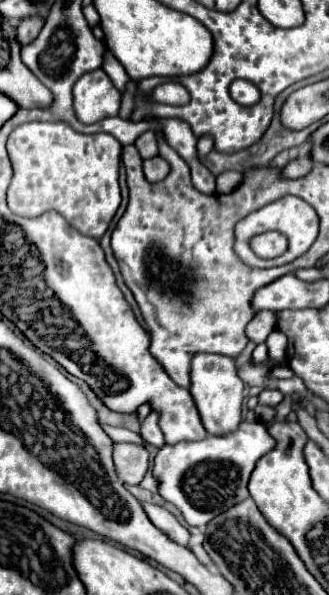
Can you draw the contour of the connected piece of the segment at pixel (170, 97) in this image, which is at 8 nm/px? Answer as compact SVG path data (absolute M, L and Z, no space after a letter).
M165 82L151 92L151 100L163 104L187 104L189 92L179 82Z

